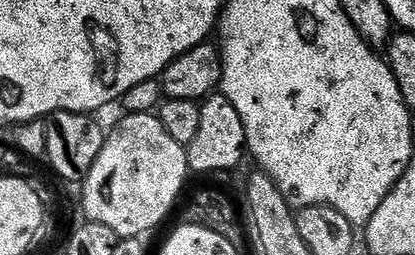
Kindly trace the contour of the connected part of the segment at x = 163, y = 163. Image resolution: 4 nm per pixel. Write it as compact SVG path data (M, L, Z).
M154 112L135 113L120 123L112 137L110 134L109 139L104 140L94 172L111 177L102 224L108 225L121 239L139 239L144 236L142 233L157 228L174 211L183 193L183 184L189 178L187 150L165 131Z

